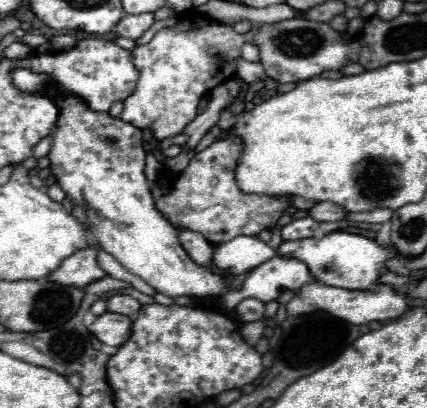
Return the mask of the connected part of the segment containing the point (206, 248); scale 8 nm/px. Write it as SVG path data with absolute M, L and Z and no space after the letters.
M182 230L180 232L180 242L182 248L186 250L186 254L200 266L208 266L212 262L212 254L214 254L214 246L198 232L192 230Z

